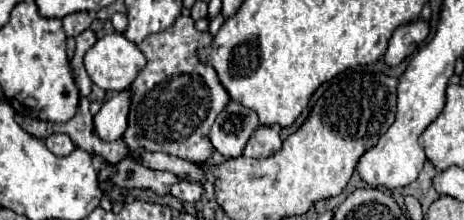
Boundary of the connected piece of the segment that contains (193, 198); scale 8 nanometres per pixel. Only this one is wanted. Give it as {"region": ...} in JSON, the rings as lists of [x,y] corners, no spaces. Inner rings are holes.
{"region":[[[180,180],[172,186],[170,190],[180,202],[200,202],[204,196],[204,188],[202,184],[196,182],[188,182],[188,180]]]}

